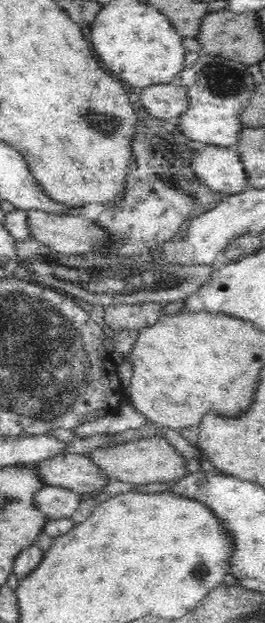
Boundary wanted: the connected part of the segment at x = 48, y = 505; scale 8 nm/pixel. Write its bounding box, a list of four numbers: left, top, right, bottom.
[39,485,82,519]

